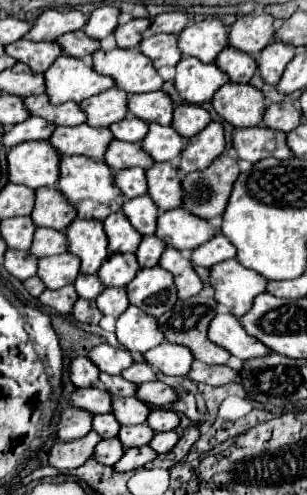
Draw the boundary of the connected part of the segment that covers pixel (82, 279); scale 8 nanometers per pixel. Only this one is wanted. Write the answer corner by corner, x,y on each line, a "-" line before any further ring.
78,274
74,286
76,286
78,298
84,298
84,300
96,300
96,296
104,292
104,286
98,274

